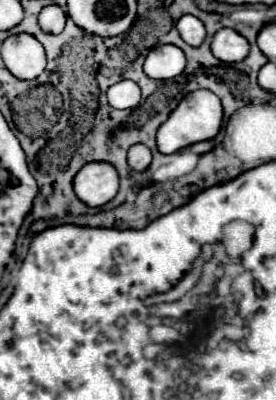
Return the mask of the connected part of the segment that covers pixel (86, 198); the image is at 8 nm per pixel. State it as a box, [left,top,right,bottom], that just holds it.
[75,163,119,207]

